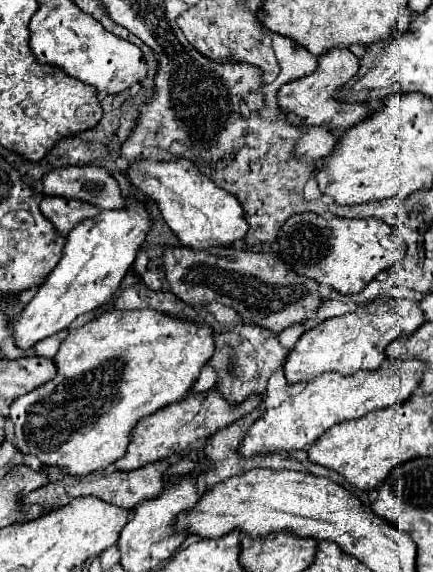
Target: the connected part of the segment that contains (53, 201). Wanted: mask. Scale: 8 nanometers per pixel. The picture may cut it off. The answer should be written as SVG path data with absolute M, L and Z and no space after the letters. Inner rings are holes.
M44 196L41 200L41 212L55 226L57 234L67 236L69 230L81 220L97 216L99 208L83 200Z

